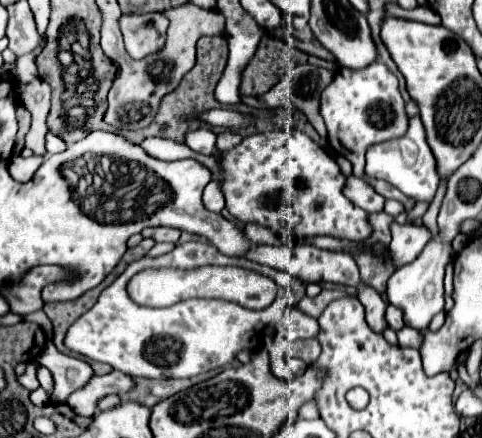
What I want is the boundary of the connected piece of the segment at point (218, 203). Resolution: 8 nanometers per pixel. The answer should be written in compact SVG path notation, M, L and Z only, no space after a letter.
M211 180L205 186L205 190L203 190L203 204L211 212L221 212L225 208L225 196L221 192L221 182L219 180Z

